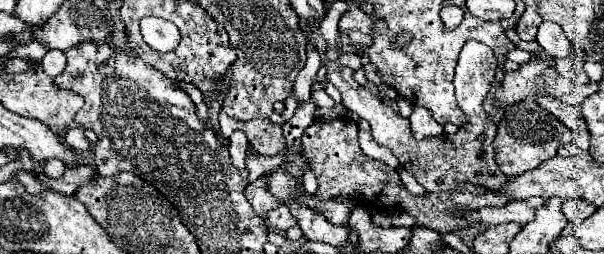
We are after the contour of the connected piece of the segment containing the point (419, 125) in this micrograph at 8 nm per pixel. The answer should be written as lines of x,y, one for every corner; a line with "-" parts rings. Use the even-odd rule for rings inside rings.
421,106
413,108
409,122
411,122
411,132
413,132
415,140
423,140
423,138
429,138
429,136
443,134
443,126
439,122
435,122
431,118
431,112
421,108

